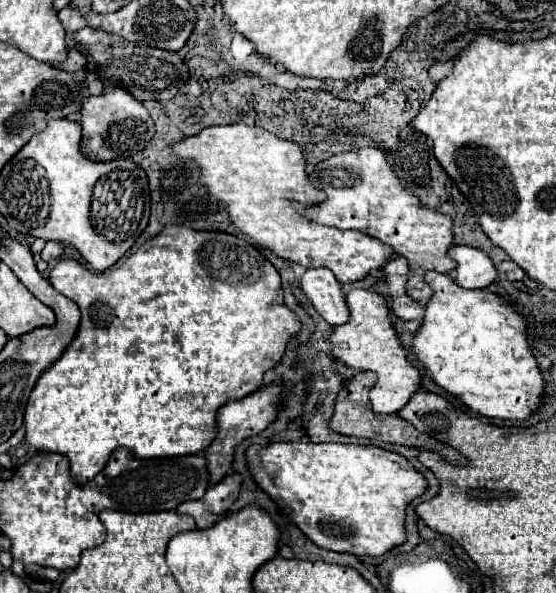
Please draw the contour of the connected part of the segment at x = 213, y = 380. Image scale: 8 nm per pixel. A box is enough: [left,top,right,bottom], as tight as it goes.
[24,226,300,484]

